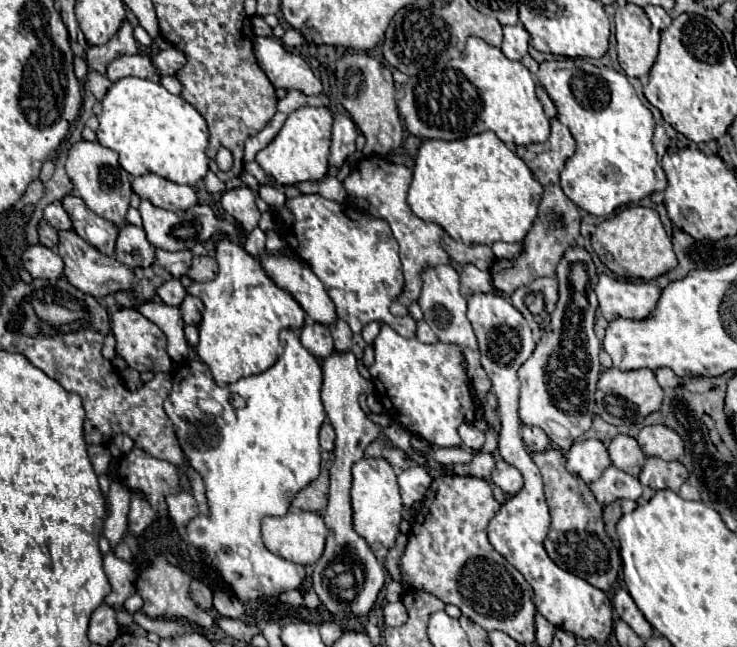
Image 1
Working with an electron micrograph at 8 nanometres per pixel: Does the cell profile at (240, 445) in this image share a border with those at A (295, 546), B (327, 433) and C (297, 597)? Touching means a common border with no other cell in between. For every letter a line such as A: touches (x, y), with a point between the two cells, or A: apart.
A: touches (267, 547)
B: touches (318, 434)
C: touches (286, 591)

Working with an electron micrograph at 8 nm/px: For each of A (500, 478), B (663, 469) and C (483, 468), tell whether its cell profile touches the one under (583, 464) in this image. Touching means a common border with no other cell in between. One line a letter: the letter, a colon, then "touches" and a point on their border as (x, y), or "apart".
A: apart
B: apart
C: apart

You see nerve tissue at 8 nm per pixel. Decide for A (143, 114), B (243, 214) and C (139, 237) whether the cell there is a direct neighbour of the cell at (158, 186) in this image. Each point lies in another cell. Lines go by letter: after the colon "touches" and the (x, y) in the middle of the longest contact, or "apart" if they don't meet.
A: touches (165, 179)
B: apart
C: apart

